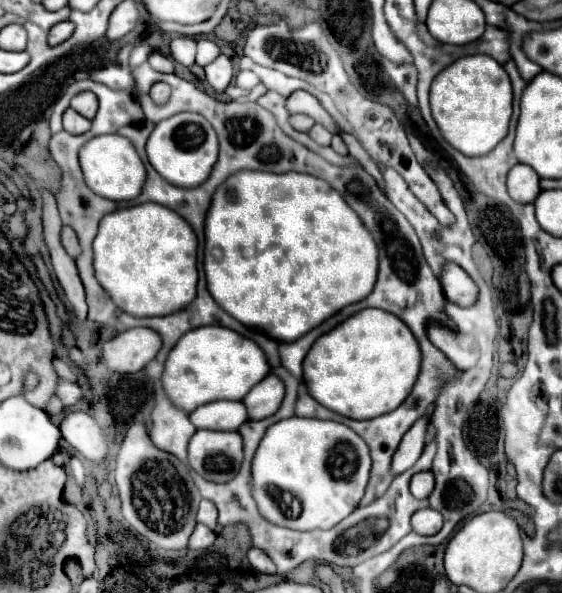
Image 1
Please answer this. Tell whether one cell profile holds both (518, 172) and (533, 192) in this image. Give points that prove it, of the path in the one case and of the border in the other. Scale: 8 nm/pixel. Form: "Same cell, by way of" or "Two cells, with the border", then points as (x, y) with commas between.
Same cell, by way of (531, 180)

